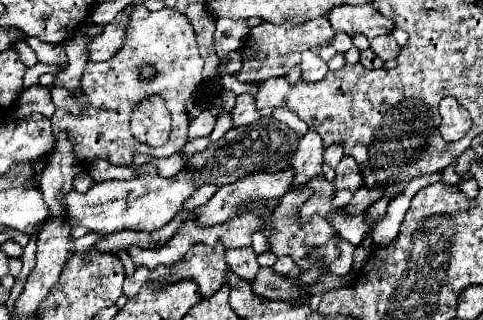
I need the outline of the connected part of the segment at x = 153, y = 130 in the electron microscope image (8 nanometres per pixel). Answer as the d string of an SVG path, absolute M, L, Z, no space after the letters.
M161 94L141 100L131 112L131 134L147 146L163 146L171 132L171 114Z

